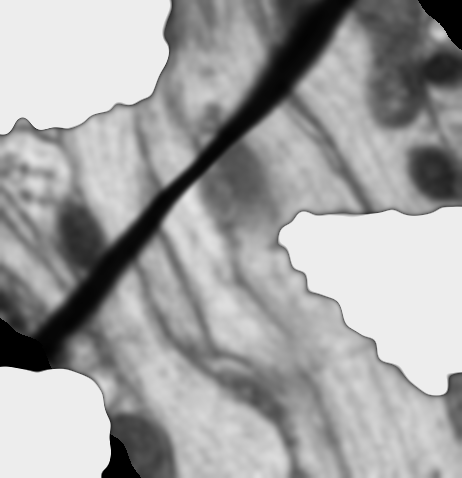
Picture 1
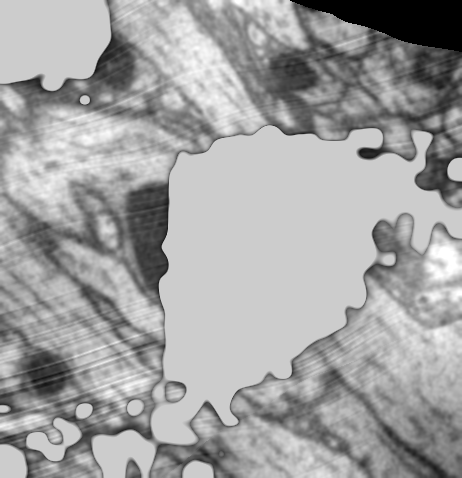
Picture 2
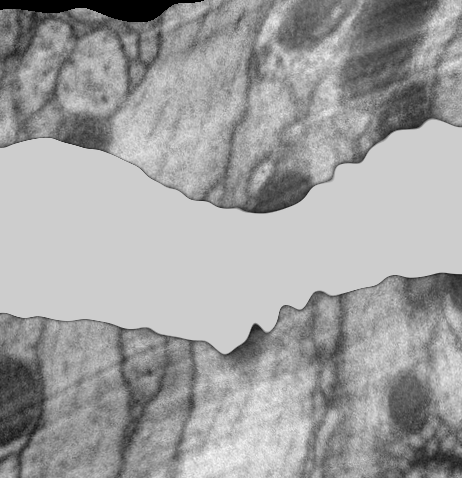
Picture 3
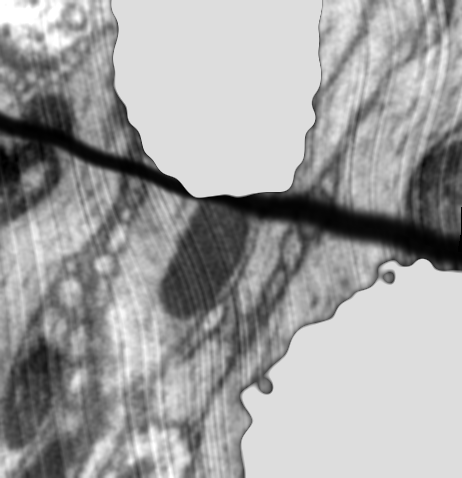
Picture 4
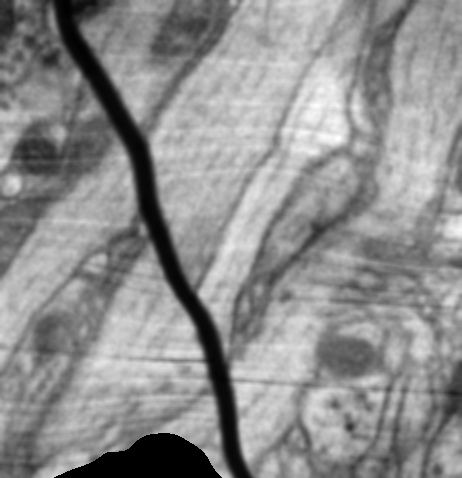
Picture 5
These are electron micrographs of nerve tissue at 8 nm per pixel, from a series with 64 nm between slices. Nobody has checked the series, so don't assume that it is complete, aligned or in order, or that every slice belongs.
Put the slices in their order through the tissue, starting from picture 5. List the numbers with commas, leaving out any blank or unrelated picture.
5, 1, 2, 4, 3

